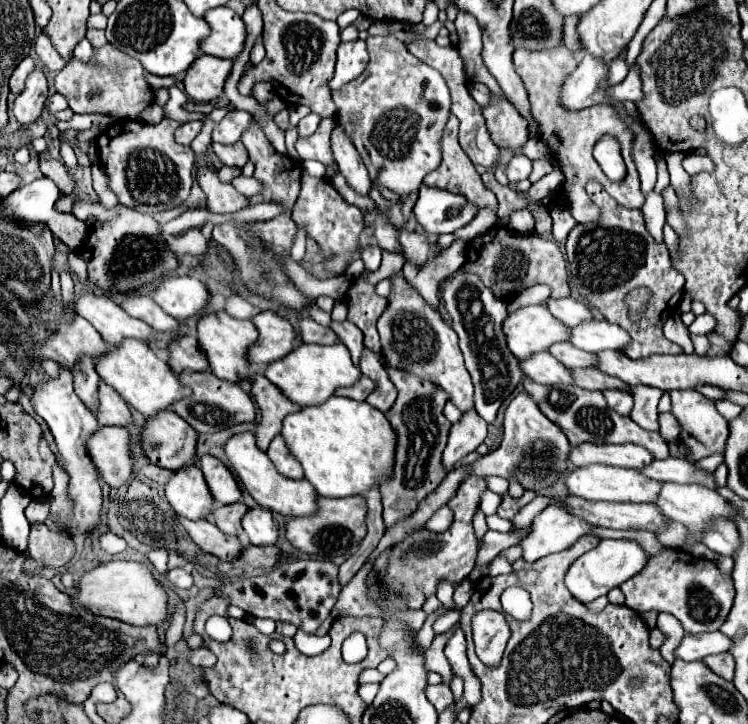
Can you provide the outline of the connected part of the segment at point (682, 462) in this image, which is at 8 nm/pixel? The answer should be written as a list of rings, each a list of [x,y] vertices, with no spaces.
[[[665,458],[665,460],[655,460],[649,466],[641,470],[645,476],[661,482],[677,482],[677,484],[703,484],[707,488],[715,488],[715,474],[707,472],[703,468],[697,468],[693,462],[687,458]]]

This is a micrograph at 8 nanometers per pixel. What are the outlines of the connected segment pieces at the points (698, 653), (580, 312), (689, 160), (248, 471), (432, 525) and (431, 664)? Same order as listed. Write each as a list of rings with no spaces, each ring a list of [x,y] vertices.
[[[709,632],[709,634],[685,634],[679,648],[675,650],[677,658],[683,660],[703,660],[709,654],[719,654],[719,652],[729,652],[731,650],[731,640],[723,636],[721,632]]]
[[[561,298],[561,300],[547,300],[547,308],[553,312],[555,318],[559,318],[567,326],[577,326],[581,322],[593,320],[591,308],[575,298]]]
[[[689,154],[683,160],[683,166],[687,170],[687,174],[699,174],[699,172],[713,172],[713,160],[709,160],[709,156],[701,156],[701,154]]]
[[[245,432],[245,434],[237,434],[233,438],[227,440],[225,444],[225,452],[229,456],[229,466],[231,470],[239,476],[241,484],[247,488],[247,492],[253,496],[253,500],[271,510],[271,512],[277,512],[277,514],[283,514],[283,516],[313,516],[319,506],[317,506],[317,494],[313,490],[313,484],[307,482],[305,478],[303,480],[291,480],[291,478],[285,478],[277,472],[277,468],[271,464],[271,460],[267,458],[265,452],[261,452],[255,444],[255,436]]]
[[[449,506],[439,508],[439,512],[435,512],[435,516],[431,516],[431,520],[427,522],[427,528],[431,532],[445,532],[453,522],[453,512]]]
[[[453,626],[453,628],[447,630],[445,634],[437,634],[435,640],[433,640],[433,644],[431,644],[431,648],[425,652],[425,668],[431,670],[431,672],[437,672],[437,674],[443,678],[445,684],[451,684],[453,672],[451,672],[451,666],[449,666],[445,654],[443,654],[443,648],[445,648],[447,640],[453,636],[455,628],[457,628],[457,626]]]

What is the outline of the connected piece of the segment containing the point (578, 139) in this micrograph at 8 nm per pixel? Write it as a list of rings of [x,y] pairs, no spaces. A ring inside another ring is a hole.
[[[559,46],[559,48],[551,48],[551,50],[539,50],[539,52],[515,50],[513,62],[515,62],[515,72],[519,72],[523,84],[529,92],[533,118],[541,126],[541,140],[551,148],[551,152],[555,154],[557,160],[571,162],[577,170],[577,184],[567,188],[565,198],[563,198],[563,202],[569,206],[575,220],[583,222],[583,224],[597,224],[600,219],[598,206],[591,202],[591,198],[586,193],[585,186],[589,180],[597,180],[611,194],[611,198],[615,198],[621,206],[629,209],[641,209],[645,198],[640,188],[639,173],[635,168],[633,156],[631,156],[633,132],[629,130],[629,126],[621,120],[621,116],[611,106],[591,106],[591,108],[585,108],[579,112],[571,112],[571,110],[563,108],[563,104],[559,102],[559,86],[563,86],[563,80],[567,78],[567,74],[571,74],[575,70],[577,58],[565,46]],[[605,134],[617,138],[617,142],[621,144],[621,154],[623,154],[623,160],[627,162],[627,178],[623,182],[611,182],[593,158],[593,146]]]

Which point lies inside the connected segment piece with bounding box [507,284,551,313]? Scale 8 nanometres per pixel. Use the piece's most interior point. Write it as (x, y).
(537, 294)

